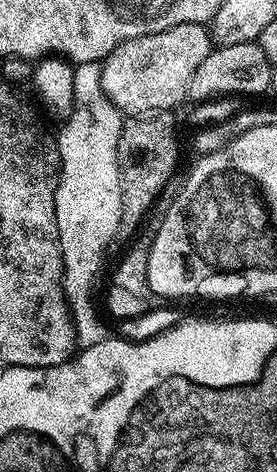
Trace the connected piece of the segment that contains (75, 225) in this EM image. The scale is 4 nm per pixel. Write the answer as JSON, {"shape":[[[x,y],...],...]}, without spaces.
{"shape":[[[77,64],[74,74],[72,110],[63,121],[64,129],[58,132],[60,145],[60,181],[56,187],[56,221],[58,238],[62,246],[64,259],[64,297],[72,312],[72,325],[76,327],[76,343],[81,349],[98,346],[98,342],[109,339],[110,332],[100,321],[100,312],[92,301],[92,291],[96,288],[96,279],[100,276],[100,267],[104,264],[104,255],[108,247],[113,247],[116,231],[122,218],[122,186],[118,170],[118,138],[122,134],[125,117],[116,108],[102,90],[100,64]]]}

